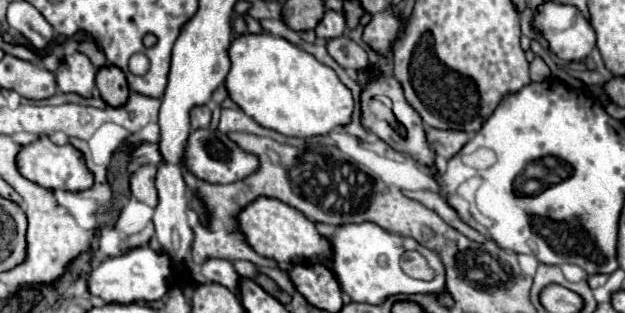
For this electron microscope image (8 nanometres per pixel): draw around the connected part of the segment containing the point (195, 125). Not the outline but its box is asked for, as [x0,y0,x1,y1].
[192,105,210,129]

